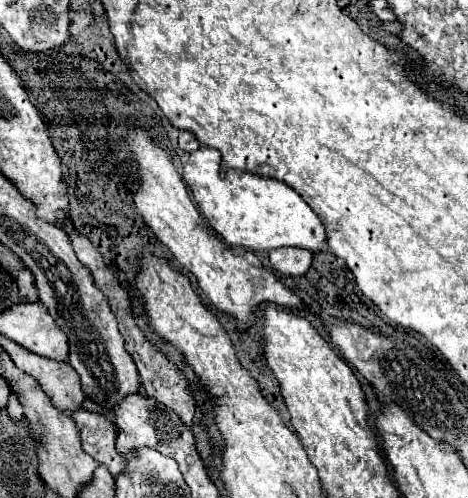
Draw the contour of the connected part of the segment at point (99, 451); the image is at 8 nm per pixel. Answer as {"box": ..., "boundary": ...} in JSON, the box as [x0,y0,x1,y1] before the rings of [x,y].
{"box":[72,411,126,477],"boundary":[[[76,411],[72,419],[80,427],[82,447],[90,453],[98,463],[106,465],[112,477],[118,477],[126,469],[126,459],[116,451],[116,427],[106,421],[106,417],[90,411]]]}

